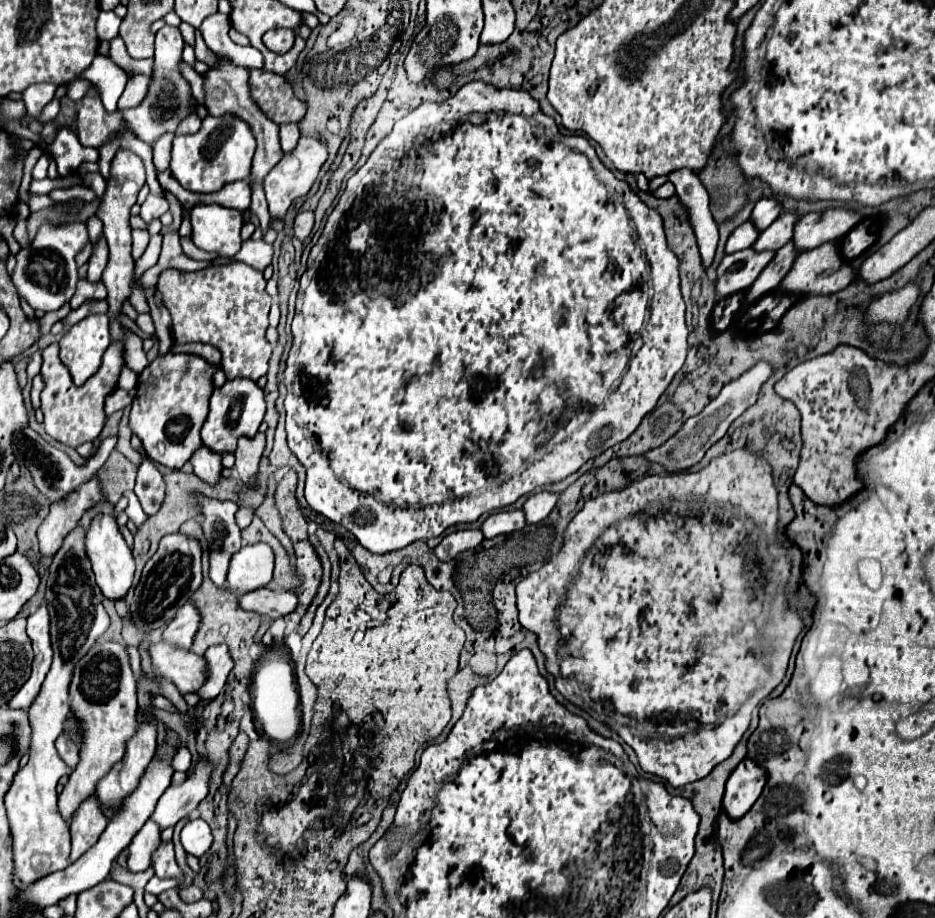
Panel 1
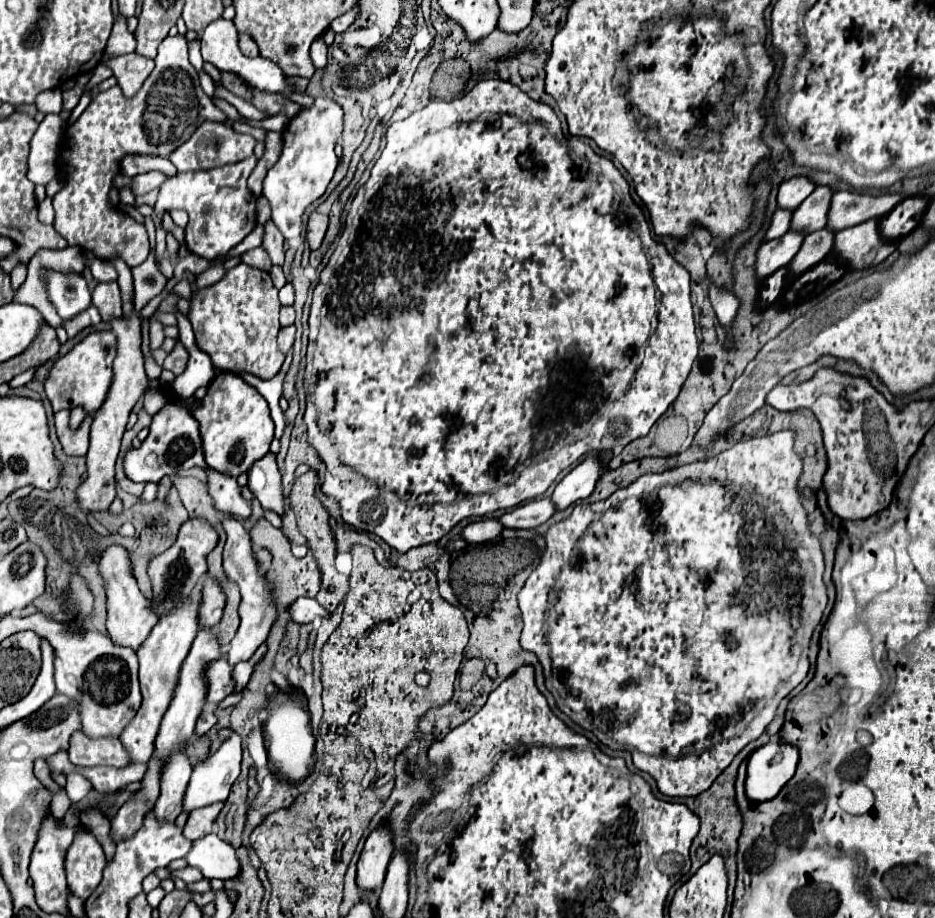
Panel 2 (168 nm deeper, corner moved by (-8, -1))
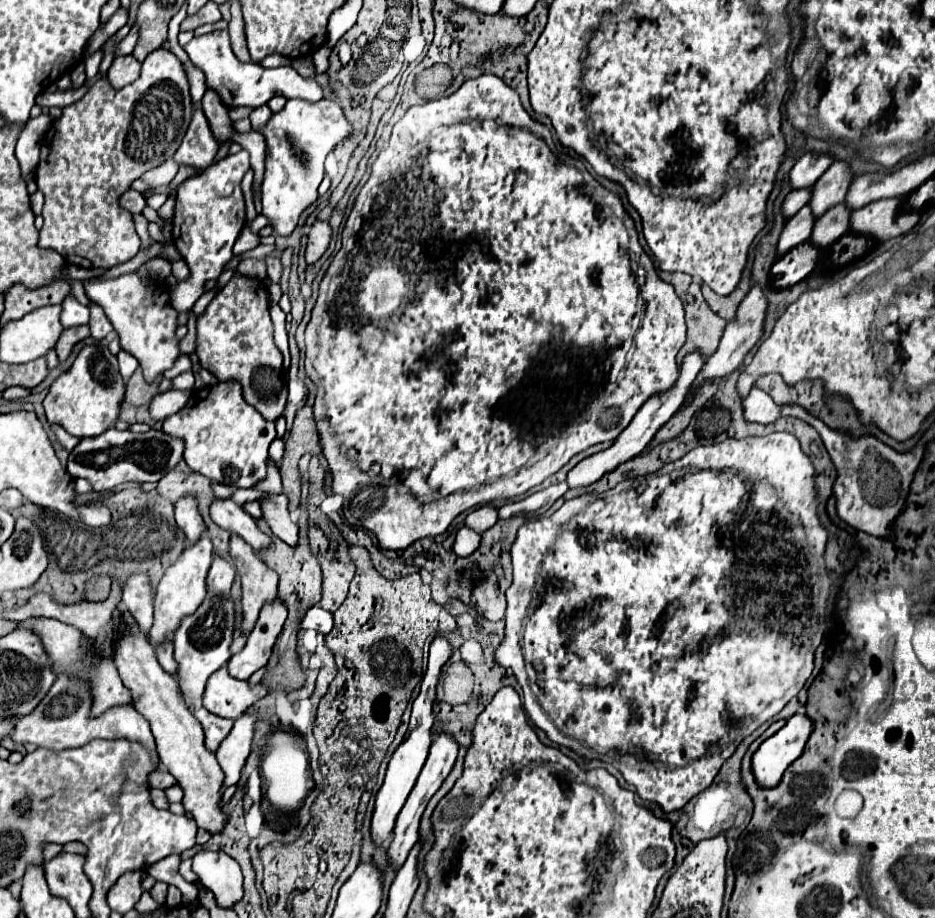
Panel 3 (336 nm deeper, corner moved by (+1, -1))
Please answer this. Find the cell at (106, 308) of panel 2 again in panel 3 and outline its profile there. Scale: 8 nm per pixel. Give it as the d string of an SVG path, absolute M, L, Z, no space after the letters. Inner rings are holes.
M89 303L91 309L91 319L89 319L89 327L91 327L91 337L93 339L103 339L107 337L107 333L113 331L113 325L109 323L105 311L101 307L97 307L97 303Z

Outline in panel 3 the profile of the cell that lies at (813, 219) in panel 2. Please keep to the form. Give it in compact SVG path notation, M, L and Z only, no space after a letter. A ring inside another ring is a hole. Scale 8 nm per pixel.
M833 161L833 165L811 187L811 199L807 205L811 207L813 215L821 217L825 215L825 211L839 205L845 199L849 181L851 181L851 173L847 165L841 161Z

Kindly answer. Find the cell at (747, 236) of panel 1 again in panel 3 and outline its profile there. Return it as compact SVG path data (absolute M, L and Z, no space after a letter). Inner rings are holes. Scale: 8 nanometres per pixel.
M799 189L799 191L791 191L787 197L785 197L785 201L783 201L783 205L781 205L781 215L785 217L785 219L789 219L789 217L793 217L803 205L807 205L807 201L809 201L809 197L811 197L811 189Z

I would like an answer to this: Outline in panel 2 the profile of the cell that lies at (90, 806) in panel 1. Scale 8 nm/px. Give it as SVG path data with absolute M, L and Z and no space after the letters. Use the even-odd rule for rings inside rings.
M86 829L80 831L74 843L68 847L64 859L70 893L86 901L102 881L104 865L106 857L102 845Z

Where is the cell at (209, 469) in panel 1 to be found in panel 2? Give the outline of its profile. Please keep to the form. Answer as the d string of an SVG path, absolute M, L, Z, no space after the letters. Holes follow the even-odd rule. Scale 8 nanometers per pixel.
M208 469L208 489L214 499L214 507L220 513L224 513L226 517L238 519L238 521L250 517L250 513L252 513L250 503L242 499L236 479L232 479L224 473L218 473L214 469Z

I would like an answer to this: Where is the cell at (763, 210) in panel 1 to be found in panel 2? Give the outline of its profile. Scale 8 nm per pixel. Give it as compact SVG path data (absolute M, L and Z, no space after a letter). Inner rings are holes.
M792 177L780 185L778 205L782 209L796 209L814 189L816 185L808 177Z

